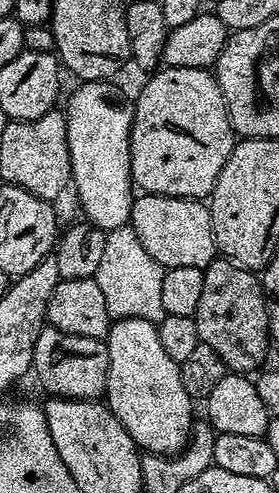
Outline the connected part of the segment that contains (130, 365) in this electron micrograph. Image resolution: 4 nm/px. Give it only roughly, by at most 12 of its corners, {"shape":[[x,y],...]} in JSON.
{"shape":[[114,320],[104,404],[138,450],[181,452],[195,401],[156,324]]}

